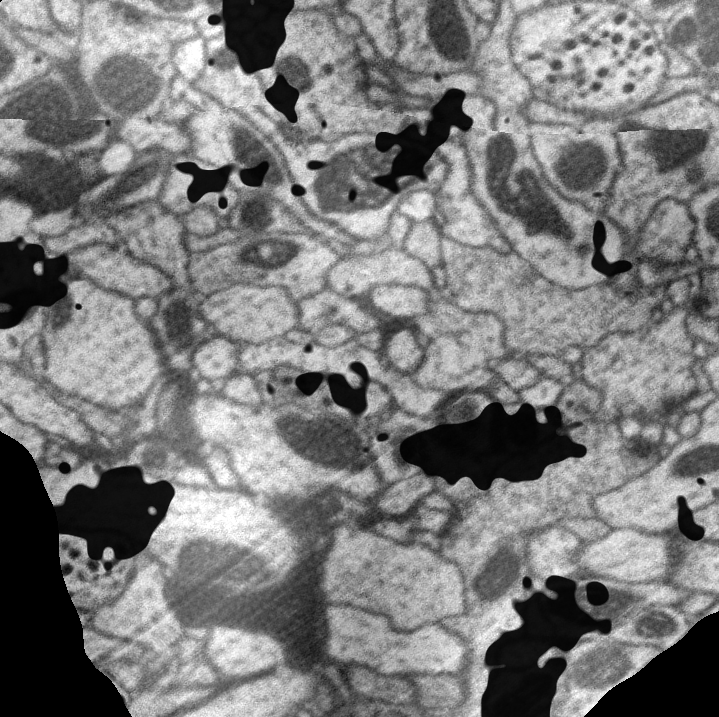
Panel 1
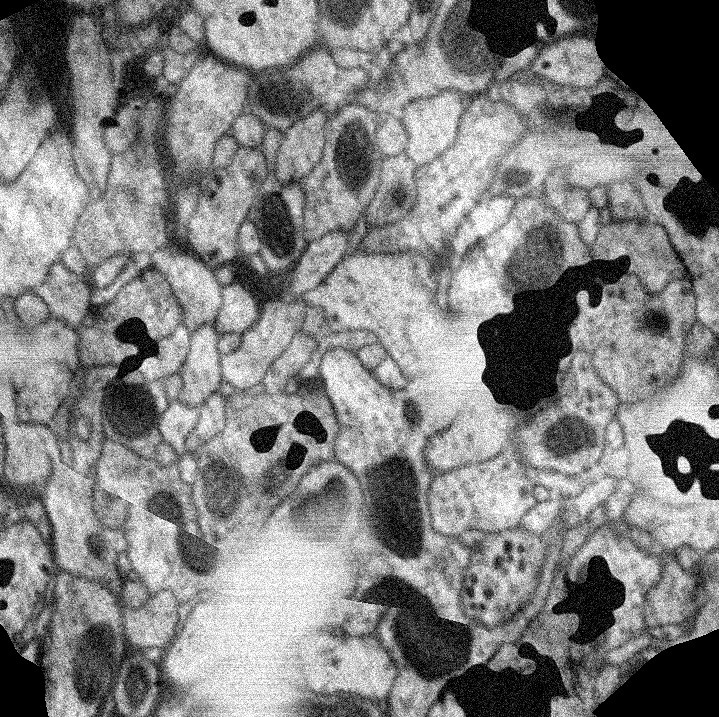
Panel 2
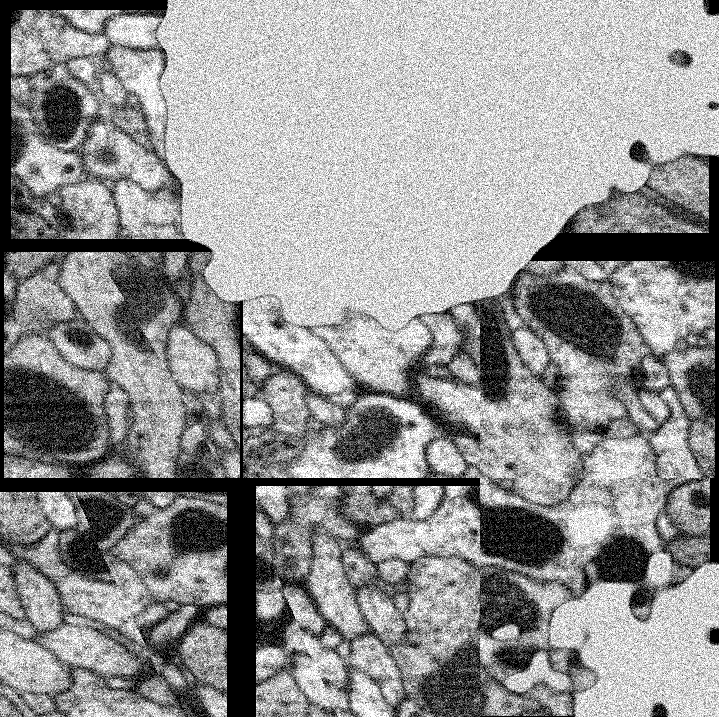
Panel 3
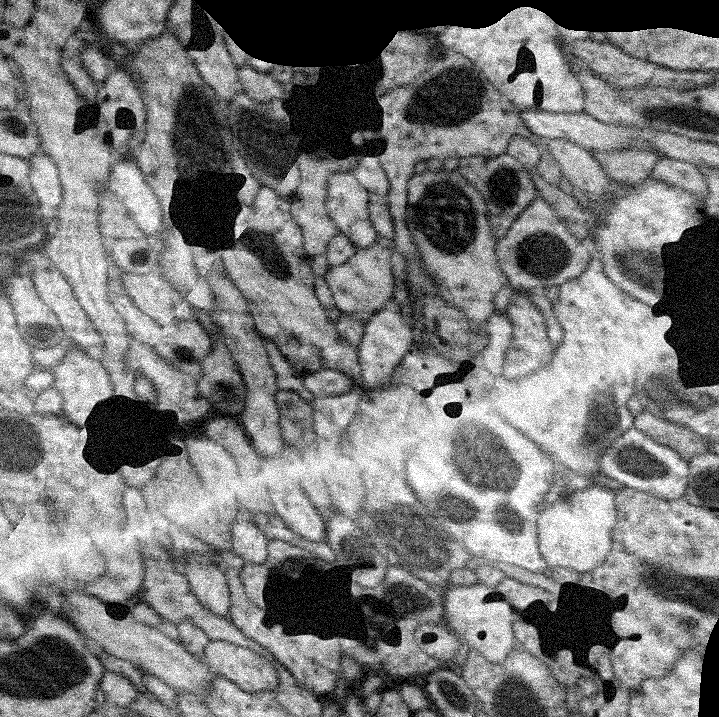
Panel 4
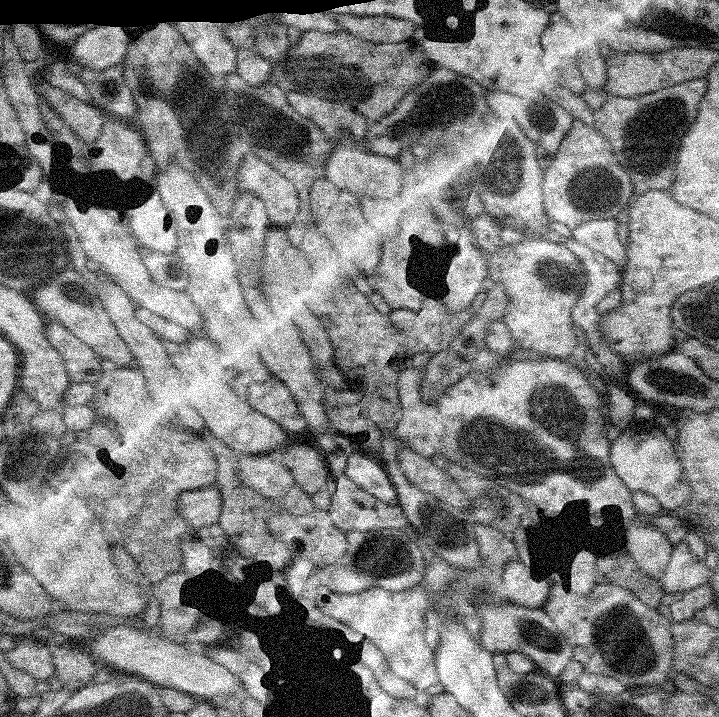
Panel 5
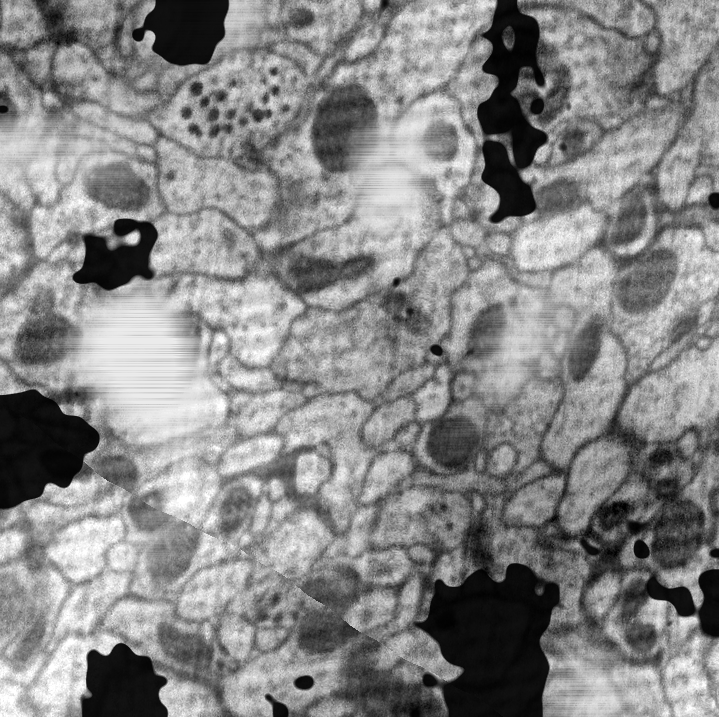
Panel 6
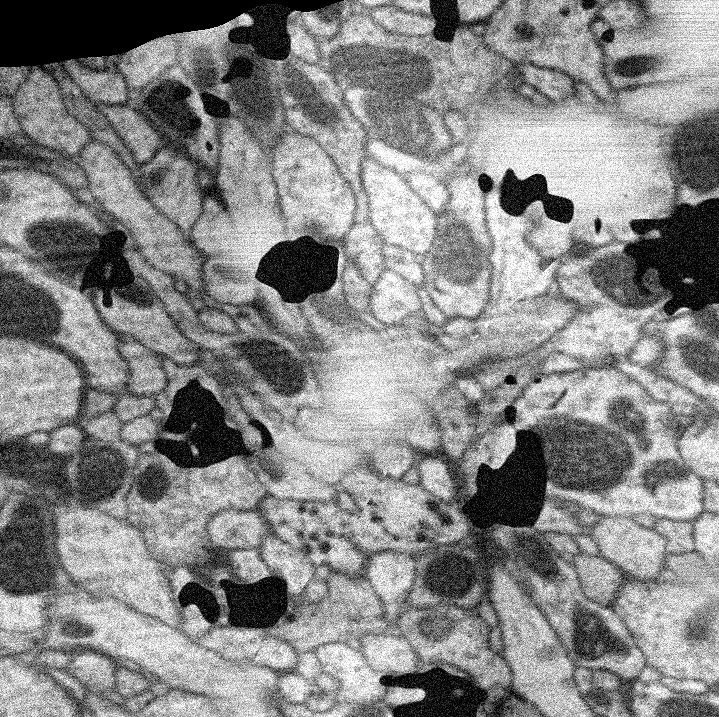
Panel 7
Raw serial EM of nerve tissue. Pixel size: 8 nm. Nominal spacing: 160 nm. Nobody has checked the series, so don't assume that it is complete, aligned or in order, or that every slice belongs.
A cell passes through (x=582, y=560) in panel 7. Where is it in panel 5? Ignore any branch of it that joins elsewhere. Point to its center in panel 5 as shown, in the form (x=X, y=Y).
(x=527, y=586)

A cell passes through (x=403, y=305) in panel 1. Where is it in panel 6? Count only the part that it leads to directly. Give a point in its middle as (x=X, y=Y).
(x=260, y=450)

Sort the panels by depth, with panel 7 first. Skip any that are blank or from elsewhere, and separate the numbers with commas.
7, 5, 4, 3, 2, 6, 1

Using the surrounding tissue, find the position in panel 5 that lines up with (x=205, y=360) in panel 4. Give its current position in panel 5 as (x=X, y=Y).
(x=261, y=383)

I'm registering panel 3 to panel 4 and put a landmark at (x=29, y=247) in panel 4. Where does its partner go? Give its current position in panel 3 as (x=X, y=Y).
(x=98, y=447)

